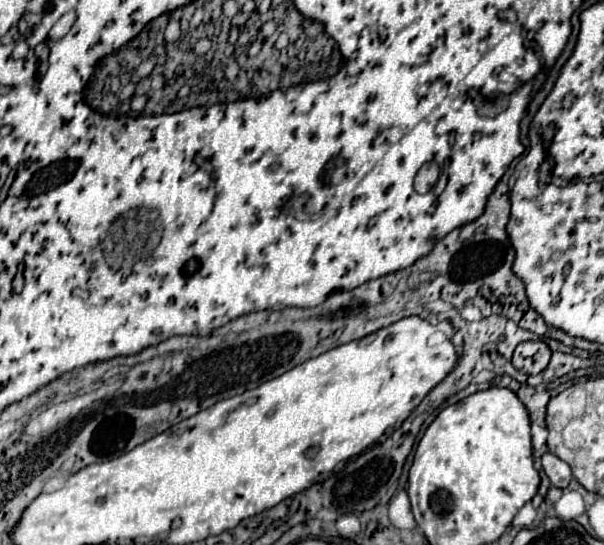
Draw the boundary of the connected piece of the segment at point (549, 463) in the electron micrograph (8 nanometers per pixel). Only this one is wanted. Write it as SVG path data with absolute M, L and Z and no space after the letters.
M546 452L546 454L542 456L542 466L544 466L544 472L546 472L546 476L550 478L552 486L562 488L562 490L568 488L568 484L570 484L570 480L572 480L572 470L570 470L570 466L568 466L564 460L560 460L558 456Z

